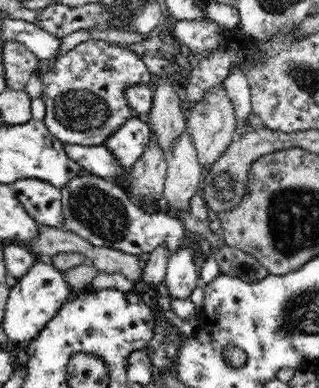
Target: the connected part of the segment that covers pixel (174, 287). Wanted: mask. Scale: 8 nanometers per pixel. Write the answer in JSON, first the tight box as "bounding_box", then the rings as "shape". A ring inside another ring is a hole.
{"bounding_box":[164,245,200,300],"shape":[[[191,245],[171,254],[164,279],[171,299],[187,300],[191,292],[199,286],[200,280],[198,264],[195,263]]]}

